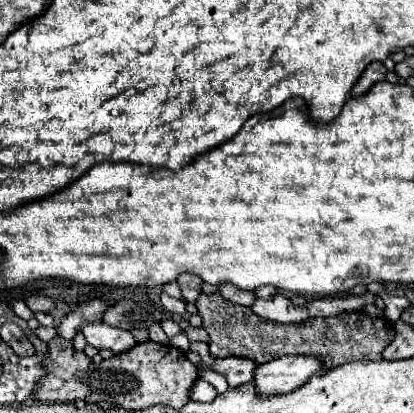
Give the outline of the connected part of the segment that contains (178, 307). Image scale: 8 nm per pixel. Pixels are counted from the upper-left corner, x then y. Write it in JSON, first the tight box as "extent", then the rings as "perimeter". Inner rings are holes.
{"extent":[160,293,186,315],"perimeter":[[[162,293],[160,295],[160,301],[162,301],[162,305],[164,305],[164,309],[166,311],[170,311],[170,313],[174,313],[174,315],[182,315],[186,309],[184,309],[184,301],[180,301],[180,299],[172,299],[172,297],[168,297],[166,293]]]}

